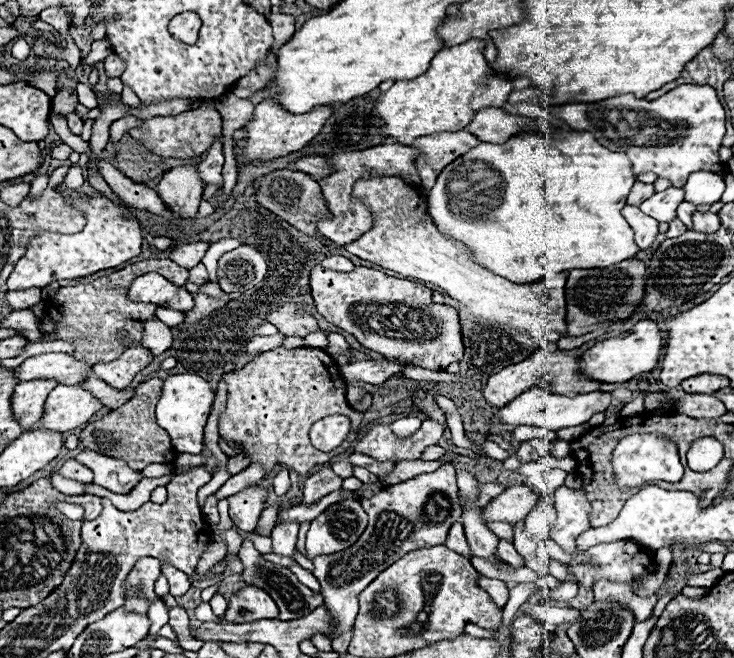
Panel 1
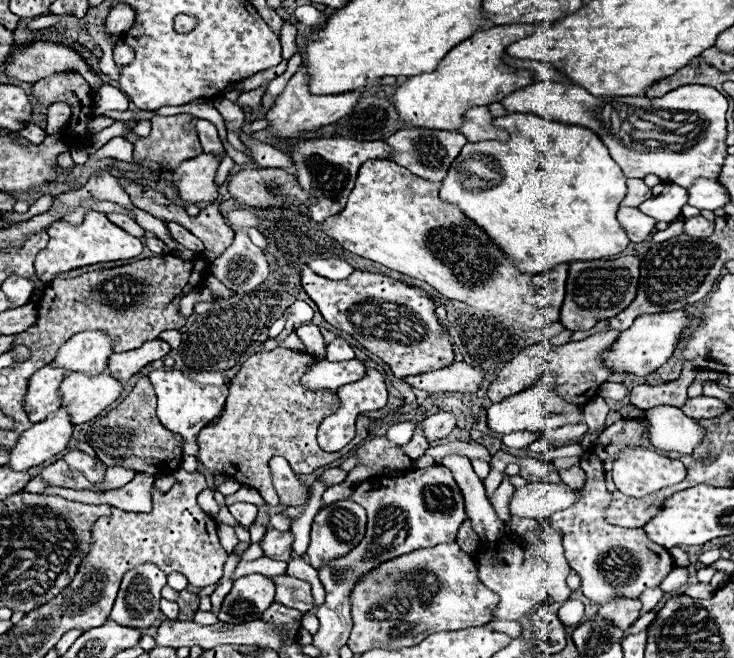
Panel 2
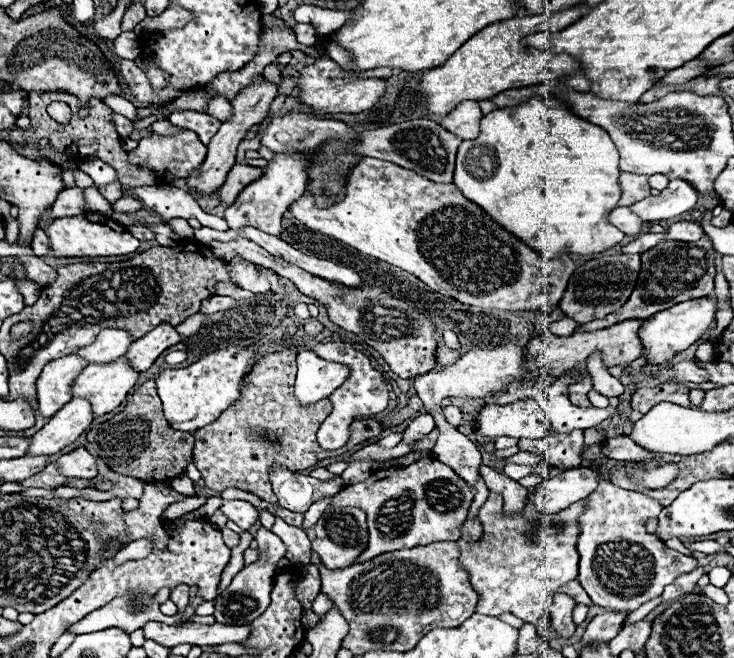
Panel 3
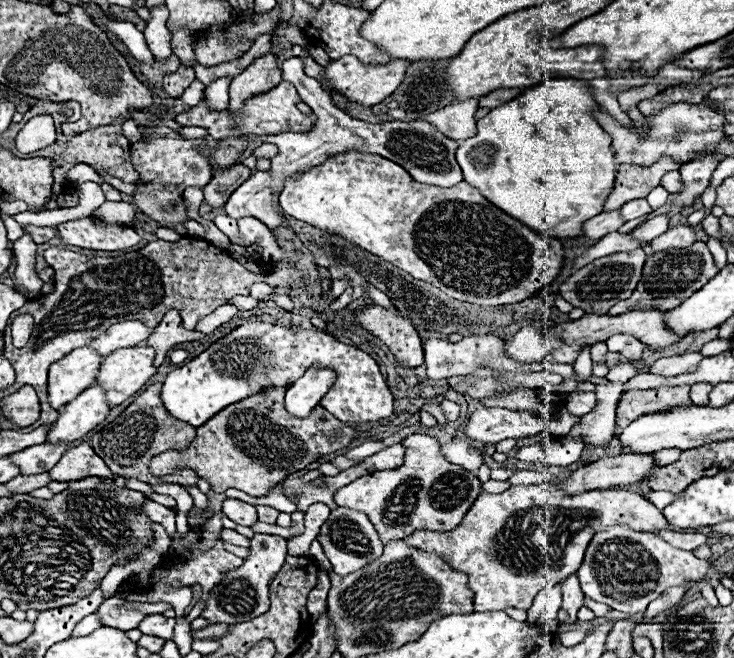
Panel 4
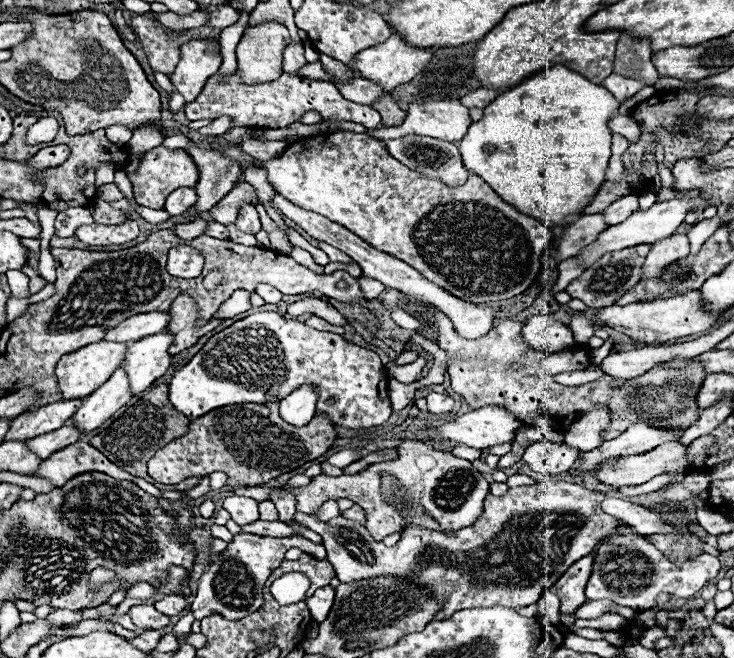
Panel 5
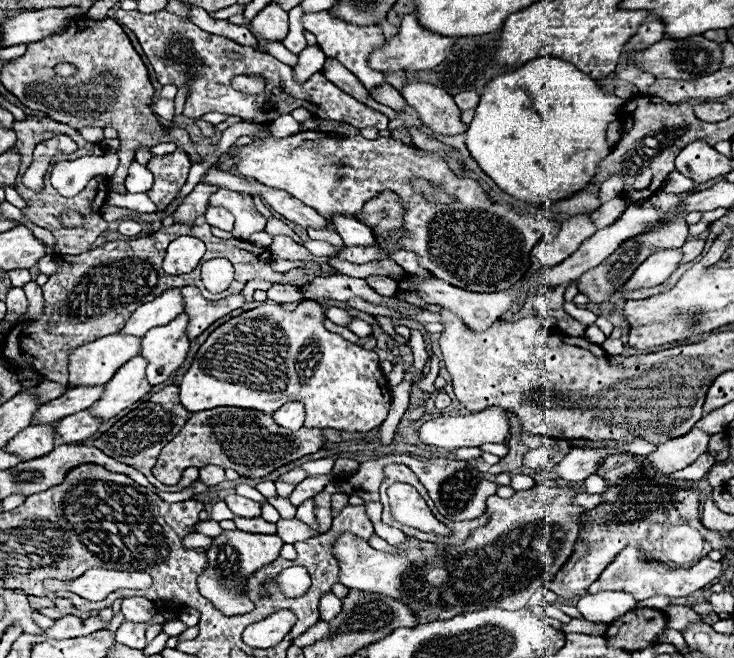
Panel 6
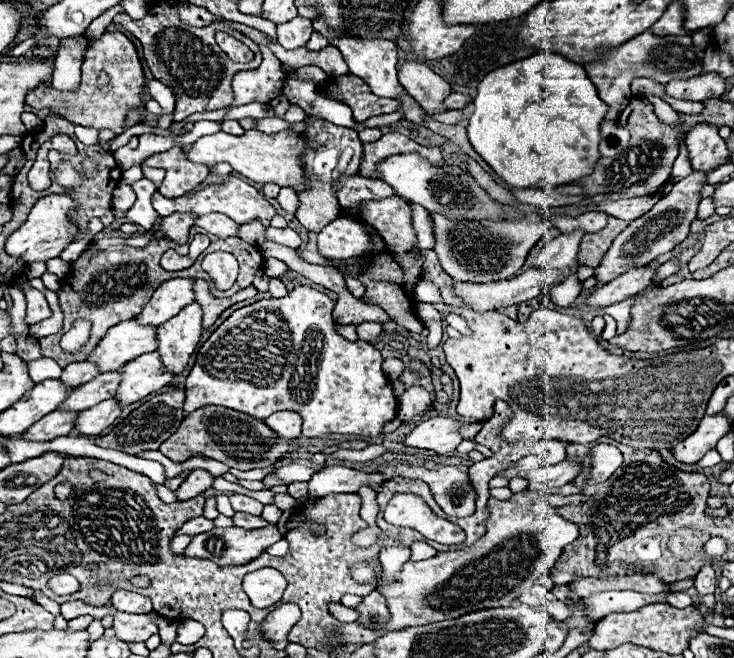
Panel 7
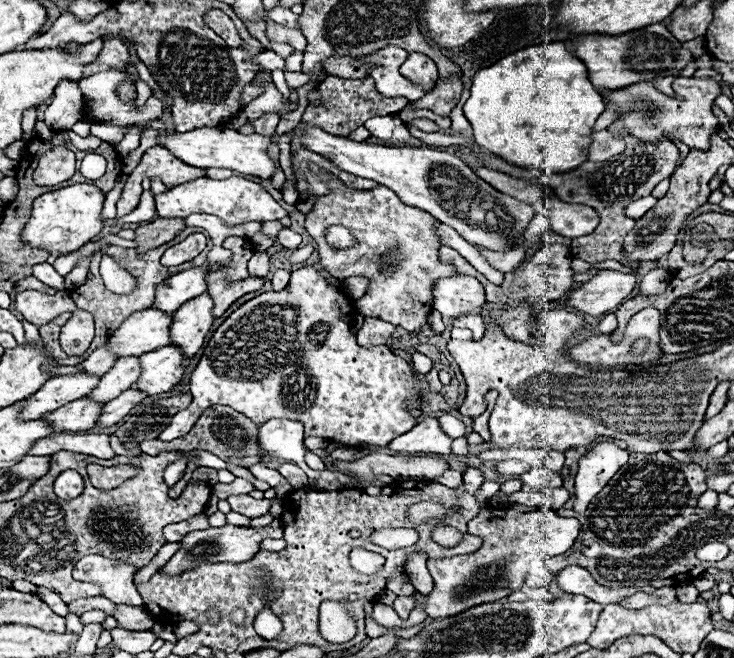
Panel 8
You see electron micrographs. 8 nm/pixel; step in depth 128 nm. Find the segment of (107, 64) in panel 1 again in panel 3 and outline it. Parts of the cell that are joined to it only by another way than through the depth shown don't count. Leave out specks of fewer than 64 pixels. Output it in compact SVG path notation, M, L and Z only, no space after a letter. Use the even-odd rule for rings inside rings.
M122 32L114 40L114 52L124 60L136 60L140 56L140 40L138 40L138 36L134 32L130 32L130 34Z

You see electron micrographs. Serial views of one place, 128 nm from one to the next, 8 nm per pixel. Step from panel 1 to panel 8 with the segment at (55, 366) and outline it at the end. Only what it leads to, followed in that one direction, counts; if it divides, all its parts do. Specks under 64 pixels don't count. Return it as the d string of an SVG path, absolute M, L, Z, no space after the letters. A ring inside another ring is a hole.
M190 268L166 278L156 288L156 300L152 308L172 316L182 304L206 292L206 274L206 268Z

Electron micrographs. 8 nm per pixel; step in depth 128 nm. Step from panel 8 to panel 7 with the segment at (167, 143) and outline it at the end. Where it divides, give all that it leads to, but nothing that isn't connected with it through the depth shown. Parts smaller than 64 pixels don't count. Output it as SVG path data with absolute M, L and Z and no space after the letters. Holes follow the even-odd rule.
M248 130L244 136L232 136L226 132L216 132L210 136L198 138L190 152L186 154L196 164L218 164L228 162L238 174L258 182L258 184L278 184L278 186L290 186L296 192L308 190L306 186L306 170L302 162L302 150L304 140L296 132L278 132L278 134L264 134L258 130Z

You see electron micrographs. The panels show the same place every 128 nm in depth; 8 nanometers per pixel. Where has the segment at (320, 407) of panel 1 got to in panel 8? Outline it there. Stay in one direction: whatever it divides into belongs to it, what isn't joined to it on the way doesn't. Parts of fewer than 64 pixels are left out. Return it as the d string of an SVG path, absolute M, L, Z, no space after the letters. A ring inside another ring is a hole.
M212 406L212 408L204 410L204 414L196 420L196 424L192 426L192 430L186 436L176 438L172 442L148 440L148 442L140 444L140 450L144 454L150 454L150 456L156 456L160 452L206 450L206 452L216 454L224 462L230 462L230 464L236 464L242 468L250 468L254 464L260 464L264 458L264 452L260 450L260 444L258 444L258 424L254 424L250 418L246 418L244 414L240 414L228 406Z

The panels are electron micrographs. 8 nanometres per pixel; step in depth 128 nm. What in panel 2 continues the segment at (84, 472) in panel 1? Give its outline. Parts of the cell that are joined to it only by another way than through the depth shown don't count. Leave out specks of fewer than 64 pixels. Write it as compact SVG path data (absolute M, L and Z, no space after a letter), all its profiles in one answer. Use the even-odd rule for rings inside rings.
M58 460L56 464L48 466L42 470L40 478L44 478L46 482L50 482L52 486L62 486L62 488L74 488L74 490L82 490L82 488L90 488L96 490L82 472L72 470L70 466L66 466L64 460Z

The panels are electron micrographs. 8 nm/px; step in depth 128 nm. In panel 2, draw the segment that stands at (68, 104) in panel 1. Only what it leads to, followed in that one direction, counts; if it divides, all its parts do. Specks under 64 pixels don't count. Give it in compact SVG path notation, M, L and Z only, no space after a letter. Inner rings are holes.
M56 102L56 104L52 104L50 108L48 108L48 128L46 128L46 134L58 134L64 126L66 126L66 122L70 120L70 114L72 114L72 110L70 110L70 106L66 104L66 102Z

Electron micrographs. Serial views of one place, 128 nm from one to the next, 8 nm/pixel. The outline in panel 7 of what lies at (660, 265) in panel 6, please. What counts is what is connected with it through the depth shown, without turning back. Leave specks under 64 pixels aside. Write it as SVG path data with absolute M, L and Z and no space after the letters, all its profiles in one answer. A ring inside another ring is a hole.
M640 266L640 268L632 268L624 274L620 274L618 278L614 278L612 282L600 286L594 294L590 294L586 298L586 304L598 306L598 308L606 308L610 304L622 302L638 292L642 292L644 288L648 288L656 276L658 268L656 266Z

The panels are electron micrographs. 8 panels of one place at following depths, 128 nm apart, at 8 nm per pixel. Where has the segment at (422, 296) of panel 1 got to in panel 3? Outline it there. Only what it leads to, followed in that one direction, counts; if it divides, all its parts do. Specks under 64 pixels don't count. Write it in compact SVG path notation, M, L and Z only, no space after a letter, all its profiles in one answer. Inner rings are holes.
M242 238L234 240L234 242L212 240L208 246L224 262L228 262L234 256L242 256L250 262L256 262L264 268L274 270L282 278L290 278L298 286L300 292L304 292L310 298L316 298L322 306L326 306L326 312L334 324L338 324L340 328L344 328L348 332L358 334L368 346L378 350L380 356L384 356L384 360L388 362L388 366L392 368L392 372L396 376L414 378L414 376L430 372L436 366L438 338L436 338L434 322L430 322L410 302L400 300L400 298L392 298L380 286L370 286L364 282L358 288L350 288L350 286L340 286L336 282L316 278L316 276L308 274L306 270L302 270L302 268L298 268L298 266L294 266L282 258L268 254L258 244L254 244L250 240L242 240Z

